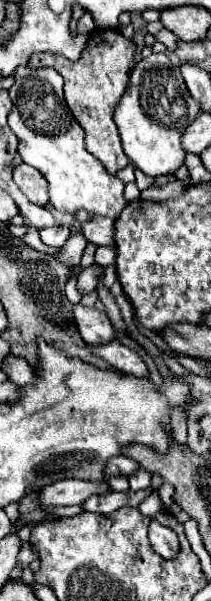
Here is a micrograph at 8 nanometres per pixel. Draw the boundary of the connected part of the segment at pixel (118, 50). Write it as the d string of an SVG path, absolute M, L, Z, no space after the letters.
M96 30L90 34L86 48L82 50L80 58L76 62L68 60L66 56L52 54L52 52L42 52L42 54L32 54L28 66L32 68L54 68L62 74L64 78L64 98L74 114L76 122L84 128L84 142L86 150L94 154L104 168L110 174L116 174L118 170L128 166L128 156L122 150L120 136L116 130L116 124L112 120L114 108L120 102L126 84L128 84L128 72L132 66L136 44L120 34L120 30Z

